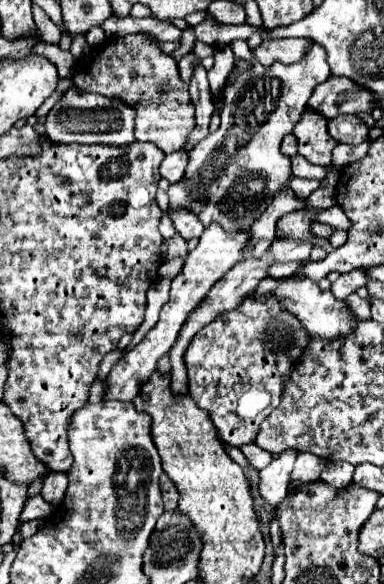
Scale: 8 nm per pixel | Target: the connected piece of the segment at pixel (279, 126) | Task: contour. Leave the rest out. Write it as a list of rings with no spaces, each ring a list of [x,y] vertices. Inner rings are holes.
[[[312,42],[308,52],[292,66],[274,62],[270,68],[264,68],[258,62],[254,62],[254,70],[230,78],[224,90],[224,110],[220,112],[220,128],[214,134],[208,134],[196,146],[196,150],[188,152],[190,162],[186,176],[168,188],[170,208],[188,208],[196,212],[206,226],[210,222],[218,222],[220,226],[232,232],[248,230],[252,222],[260,216],[260,208],[246,210],[244,214],[234,216],[230,214],[230,210],[222,206],[226,206],[226,202],[232,200],[232,188],[240,180],[264,176],[264,198],[272,198],[272,194],[280,186],[284,186],[284,182],[290,180],[290,158],[286,158],[280,152],[280,142],[286,134],[292,132],[292,128],[300,120],[312,90],[328,78],[330,68],[326,62],[326,50],[316,42]],[[254,110],[264,112],[262,122],[248,116],[250,112],[254,114]],[[218,158],[222,158],[222,164],[218,164]]]

